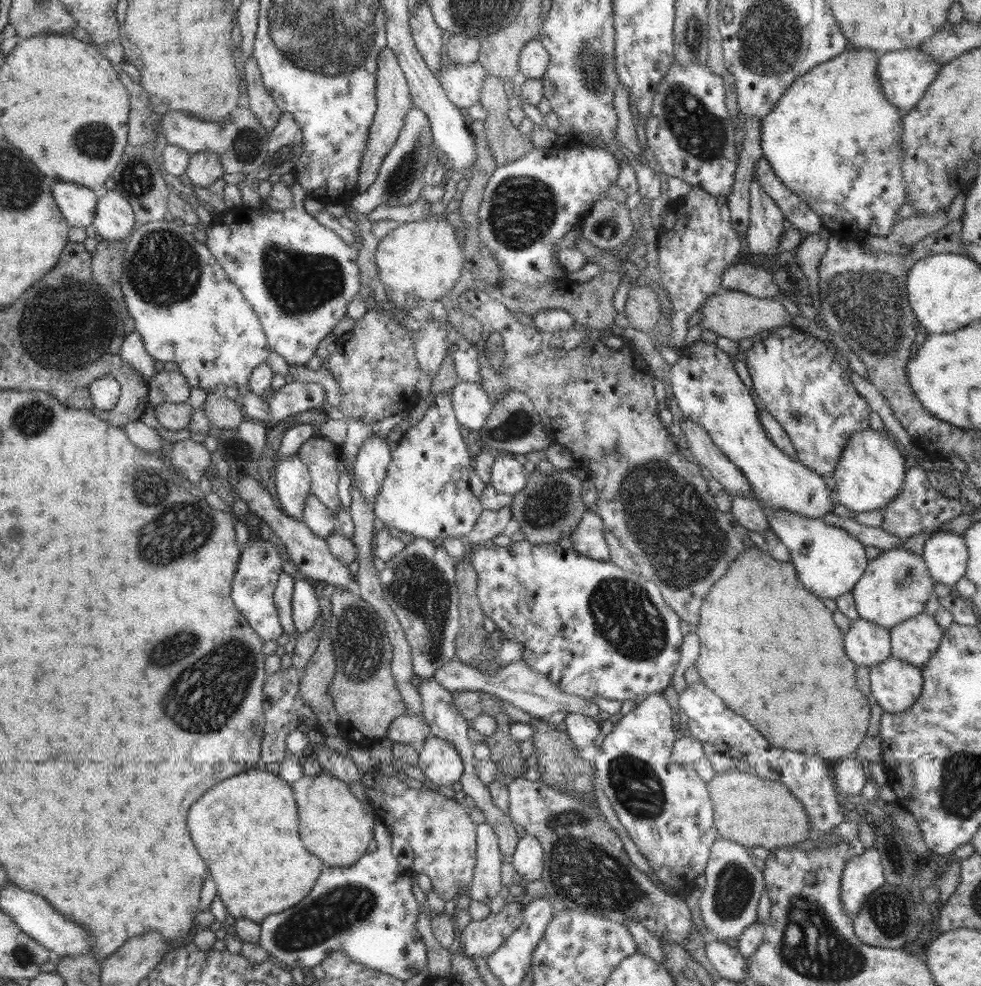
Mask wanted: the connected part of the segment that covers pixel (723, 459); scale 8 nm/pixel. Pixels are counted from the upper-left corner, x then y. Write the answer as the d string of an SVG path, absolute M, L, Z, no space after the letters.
M684 418L679 425L686 437L688 449L698 465L708 468L713 478L720 482L730 495L748 497L757 502L757 498L753 496L753 488L744 473L713 444L710 436L699 424Z

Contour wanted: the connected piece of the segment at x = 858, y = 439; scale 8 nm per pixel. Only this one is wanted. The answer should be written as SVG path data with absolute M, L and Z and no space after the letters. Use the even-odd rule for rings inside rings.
M870 426L854 432L832 474L836 480L834 492L838 495L839 503L855 514L882 510L902 488L906 474L904 454L893 436L887 432L880 434Z

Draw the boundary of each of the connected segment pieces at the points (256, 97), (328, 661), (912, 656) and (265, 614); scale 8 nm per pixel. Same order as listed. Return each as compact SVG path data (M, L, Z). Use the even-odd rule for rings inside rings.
M250 55L244 64L244 74L246 74L249 109L259 123L271 131L283 112L276 106L271 94L268 94L263 85L261 72L253 55Z
M324 627L321 639L316 646L316 653L308 665L299 674L300 698L310 710L316 713L318 727L325 736L341 734L339 716L330 697L329 684L336 674L332 644Z
M926 612L899 622L889 629L891 656L921 669L936 653L943 630Z
M249 539L245 548L241 549L240 560L236 574L232 579L231 597L235 607L244 615L249 626L256 631L256 635L264 641L277 640L283 634L279 621L279 614L273 601L273 594L283 573L282 562L285 557L278 552L276 545L269 541L254 541Z

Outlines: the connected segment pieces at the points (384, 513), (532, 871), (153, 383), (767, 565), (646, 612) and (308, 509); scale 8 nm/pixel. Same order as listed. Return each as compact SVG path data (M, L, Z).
M451 390L435 396L424 417L410 427L398 447L391 451L391 461L373 509L386 528L394 526L415 538L461 537L467 535L485 509L472 493L468 474L472 466L470 453L462 438Z
M527 834L519 839L511 863L524 880L534 881L542 876L543 856L543 848L538 839Z
M159 371L147 382L148 405L188 402L191 386L181 372Z
M759 547L746 549L731 562L726 572L709 588L708 594L703 598L699 615L700 620L695 633L700 638L700 654L698 660L696 660L695 668L702 677L704 685L712 690L714 694L717 694L728 709L744 716L776 748L816 755L827 762L833 762L842 758L842 756L847 758L855 754L858 744L867 736L871 720L871 706L867 696L856 687L854 676L857 667L846 655L844 632L837 629L833 613L824 605L822 599L804 588L804 585L798 580L795 566L790 561L776 560L765 549Z
M525 538L523 541L512 542L507 547L494 545L492 548L486 548L483 545L477 545L473 549L474 554L470 560L477 572L477 599L483 613L494 621L506 640L518 642L524 648L522 662L528 664L532 670L536 670L540 676L548 678L550 684L554 684L557 689L588 700L594 696L600 696L621 703L624 700L633 700L638 704L648 699L648 694L663 692L672 683L672 676L678 667L683 644L679 625L681 618L669 607L669 604L666 604L660 589L651 580L639 573L624 570L612 561L592 560L574 549L562 548L559 543L534 544Z
M311 492L305 500L302 516L306 526L320 538L326 539L338 529L333 511L328 510Z

